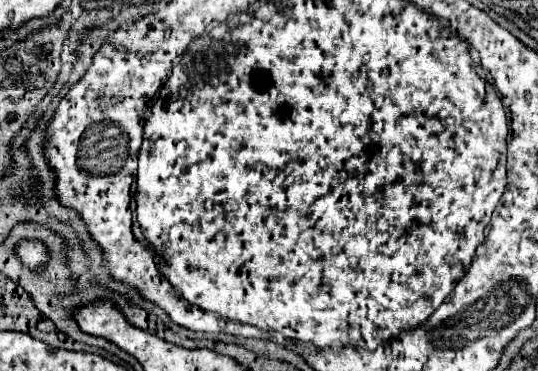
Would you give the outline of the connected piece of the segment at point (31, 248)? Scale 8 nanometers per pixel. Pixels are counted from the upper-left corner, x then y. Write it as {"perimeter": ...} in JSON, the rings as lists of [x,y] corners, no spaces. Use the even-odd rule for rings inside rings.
{"perimeter":[[[21,242],[17,248],[17,256],[31,270],[37,270],[43,262],[47,262],[47,252],[41,242]]]}

